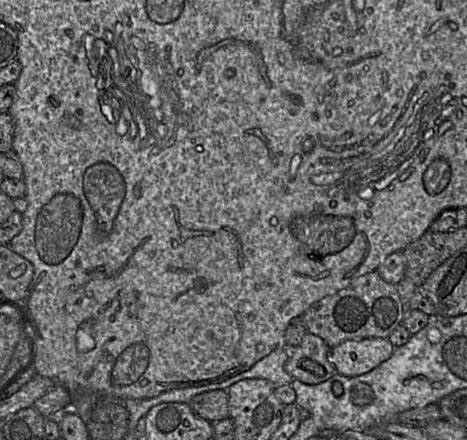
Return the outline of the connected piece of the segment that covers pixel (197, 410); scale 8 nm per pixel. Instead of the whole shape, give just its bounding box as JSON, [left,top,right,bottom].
[187,390,229,423]

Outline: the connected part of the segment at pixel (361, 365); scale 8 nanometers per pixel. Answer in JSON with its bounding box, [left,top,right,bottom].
[329,338,394,377]

